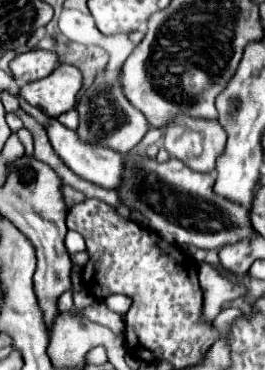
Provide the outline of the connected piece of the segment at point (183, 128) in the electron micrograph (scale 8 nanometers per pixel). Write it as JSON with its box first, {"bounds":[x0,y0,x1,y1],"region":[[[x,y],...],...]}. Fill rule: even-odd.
{"bounds":[164,117,226,173],"region":[[[180,117],[164,129],[164,147],[172,157],[184,161],[194,171],[212,173],[216,169],[216,159],[226,149],[226,131],[216,121]]]}

